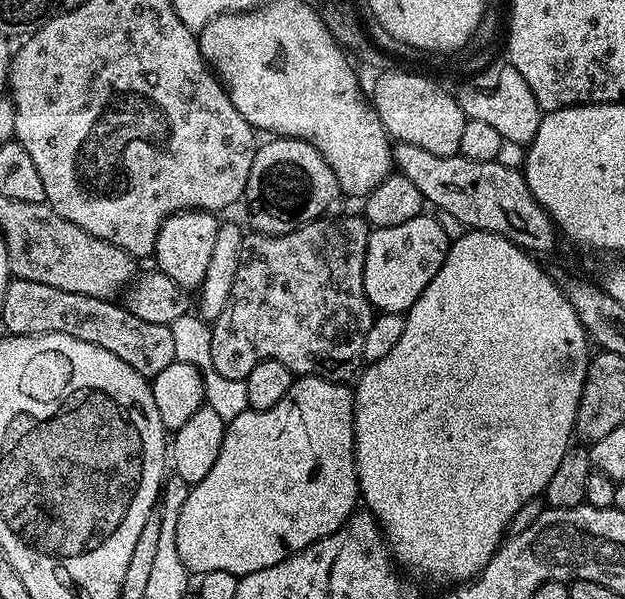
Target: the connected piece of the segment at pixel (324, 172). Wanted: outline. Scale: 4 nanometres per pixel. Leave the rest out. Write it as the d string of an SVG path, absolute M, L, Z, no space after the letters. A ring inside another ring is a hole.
M279 137L259 144L252 159L252 171L248 171L248 183L244 200L249 209L248 221L257 232L267 235L287 233L299 229L310 221L316 221L326 209L340 197L338 180L332 167L320 155L316 147L295 137Z

